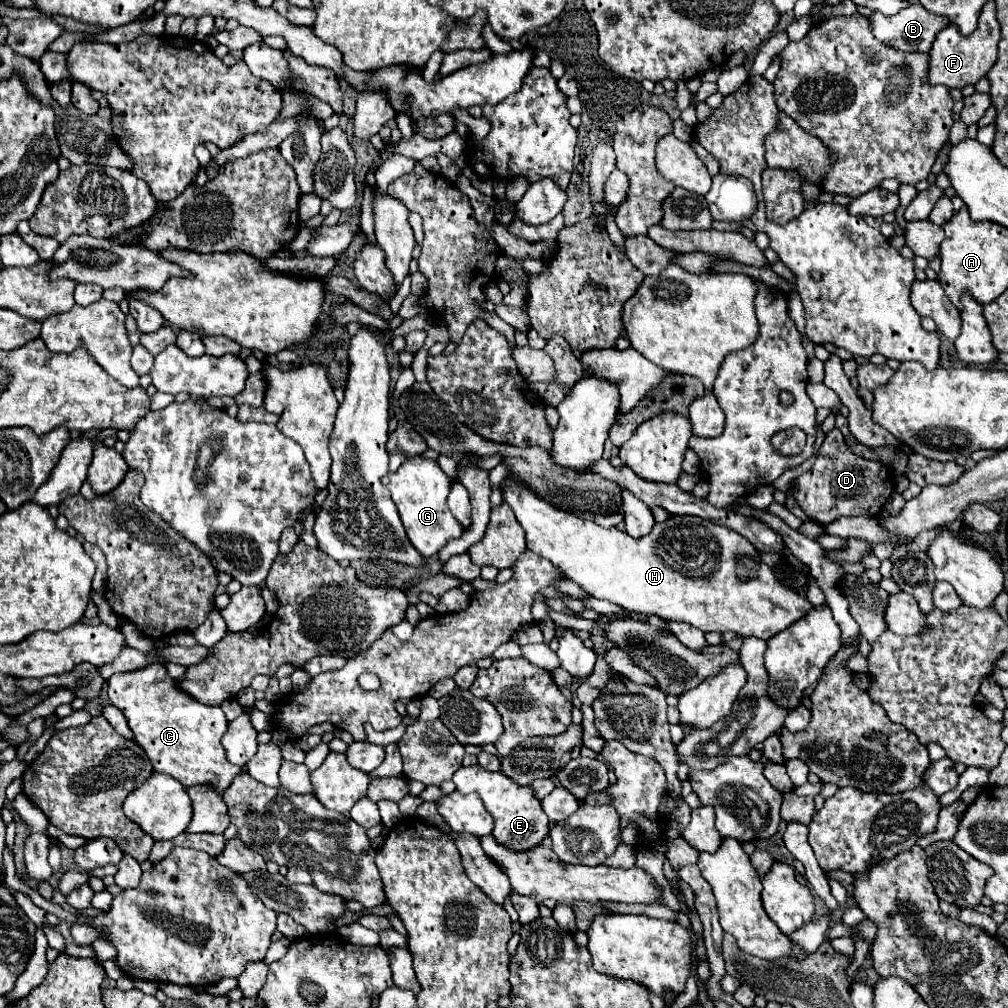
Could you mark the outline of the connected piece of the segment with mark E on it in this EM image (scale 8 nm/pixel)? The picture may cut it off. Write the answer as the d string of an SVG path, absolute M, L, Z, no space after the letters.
M478 765L472 767L460 767L454 773L454 783L458 793L478 793L484 801L486 809L492 813L494 829L492 835L500 845L506 845L506 849L514 851L530 851L534 845L542 845L542 841L548 837L548 817L542 811L540 801L534 797L530 785L518 785L510 781L504 773L492 773Z

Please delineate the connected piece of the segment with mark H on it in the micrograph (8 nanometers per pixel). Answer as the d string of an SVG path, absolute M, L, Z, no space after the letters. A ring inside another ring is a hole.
M506 477L500 483L500 491L502 501L512 507L518 523L526 531L526 547L532 553L548 559L564 579L574 581L596 599L616 603L628 611L642 615L658 615L662 619L686 621L704 633L734 631L740 637L754 635L764 641L788 629L788 625L802 619L806 613L810 613L810 609L814 609L814 605L802 593L782 585L774 577L772 567L762 563L760 553L754 549L754 545L750 545L750 541L746 541L736 531L716 525L712 521L694 515L674 515L668 517L664 523L656 523L650 535L634 539L624 531L618 531L616 527L604 529L594 521L576 517L550 505L548 501L538 497L534 489L518 479Z

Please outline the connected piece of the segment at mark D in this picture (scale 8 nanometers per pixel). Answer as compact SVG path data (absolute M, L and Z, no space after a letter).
M836 431L828 433L818 459L810 473L804 473L796 479L796 501L802 507L802 511L816 523L828 525L840 517L852 517L852 515L866 515L866 517L878 517L890 495L894 493L894 479L890 471L878 463L868 461L862 457L856 457L844 443L844 437L836 439Z

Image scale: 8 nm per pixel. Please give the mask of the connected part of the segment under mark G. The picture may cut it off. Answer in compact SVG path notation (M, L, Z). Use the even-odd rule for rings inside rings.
M412 457L406 459L396 473L388 473L382 483L390 489L392 501L400 513L400 519L404 523L406 535L410 543L418 549L422 557L436 555L450 539L456 539L462 535L462 525L458 519L450 513L446 505L446 497L450 493L450 481L442 473L436 461L424 459L424 457Z

